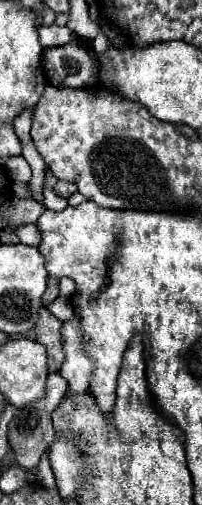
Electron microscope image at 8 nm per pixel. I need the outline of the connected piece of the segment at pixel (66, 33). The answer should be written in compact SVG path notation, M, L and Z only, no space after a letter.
M52 23L52 25L42 25L42 27L38 27L38 35L40 35L40 43L42 43L42 47L44 49L48 49L48 47L60 47L60 45L66 45L66 43L70 43L72 39L74 39L74 33L68 29L68 27L58 27L56 23Z

